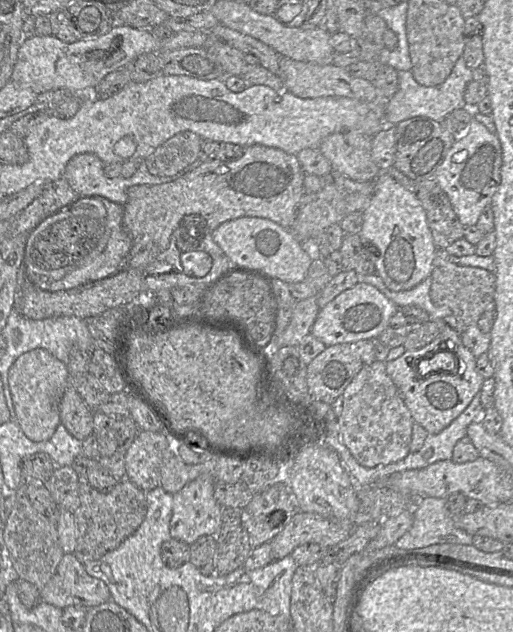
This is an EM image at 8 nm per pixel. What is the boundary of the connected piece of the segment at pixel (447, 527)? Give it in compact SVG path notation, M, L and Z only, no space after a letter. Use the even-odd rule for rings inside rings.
M427 497L414 504L412 527L395 542L400 549L414 550L434 544L472 545L472 536L456 527L446 499Z

